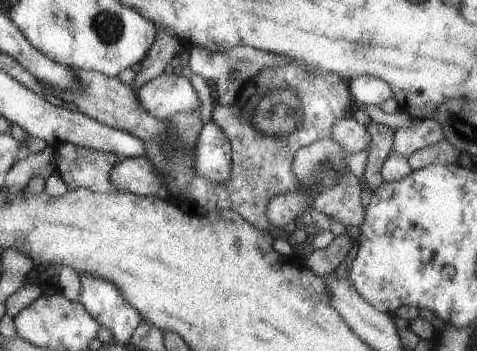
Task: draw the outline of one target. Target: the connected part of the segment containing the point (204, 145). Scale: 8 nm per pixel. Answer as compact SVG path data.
M212 120L206 121L199 133L194 154L194 175L214 183L229 180L231 145L226 134Z

